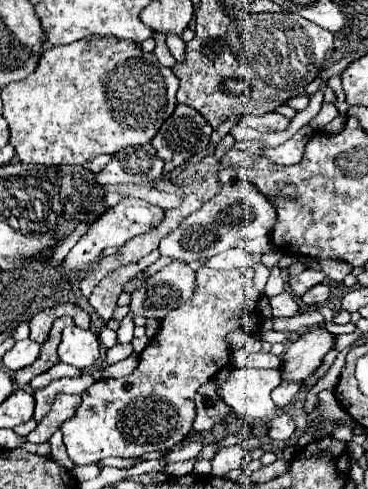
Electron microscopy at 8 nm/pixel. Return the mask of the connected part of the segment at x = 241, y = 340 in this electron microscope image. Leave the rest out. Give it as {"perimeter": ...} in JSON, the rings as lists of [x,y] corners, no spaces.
{"perimeter":[[[236,331],[234,335],[230,335],[230,345],[232,345],[232,349],[234,349],[234,351],[236,351],[236,349],[246,347],[250,341],[252,341],[252,337],[250,337],[250,335],[246,335],[246,331]]]}

